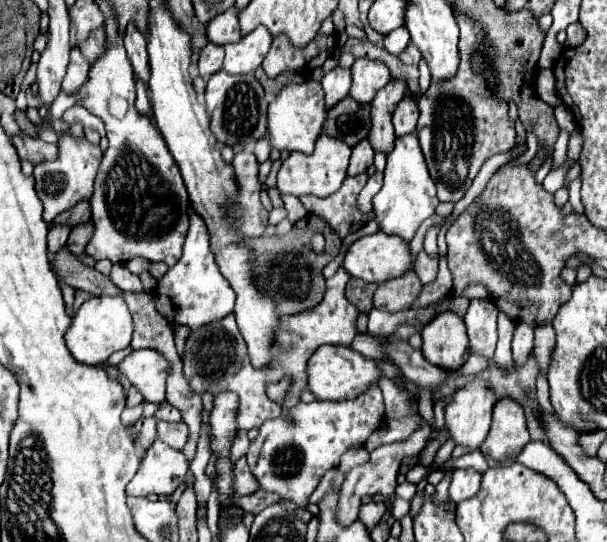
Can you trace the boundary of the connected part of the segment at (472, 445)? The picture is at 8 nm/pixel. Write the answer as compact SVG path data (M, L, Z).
M471 381L461 391L453 395L453 401L445 407L445 427L449 431L449 437L455 441L455 445L463 445L469 451L477 451L479 445L485 441L491 425L491 411L495 405L495 397L487 389L483 381Z

